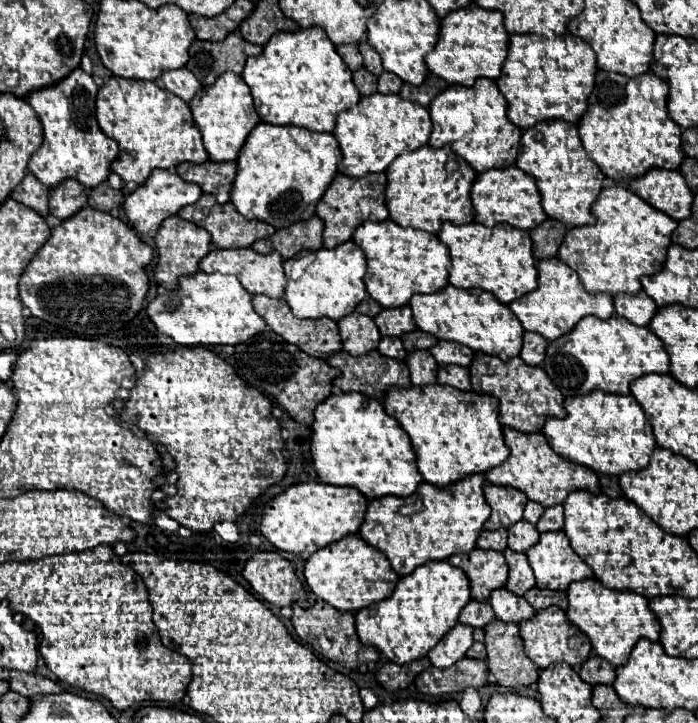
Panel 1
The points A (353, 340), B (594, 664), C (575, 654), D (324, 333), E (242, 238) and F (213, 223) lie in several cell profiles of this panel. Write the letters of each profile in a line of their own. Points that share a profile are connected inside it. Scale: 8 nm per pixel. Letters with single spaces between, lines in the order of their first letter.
A
B
C
D
E F

